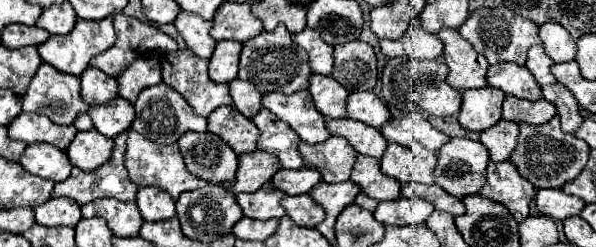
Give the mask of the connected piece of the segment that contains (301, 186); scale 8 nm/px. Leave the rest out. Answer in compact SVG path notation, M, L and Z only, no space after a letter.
M301 167L295 171L279 169L275 173L275 177L271 179L271 183L287 195L309 193L319 181L321 181L321 173L317 169L311 169L311 167Z

